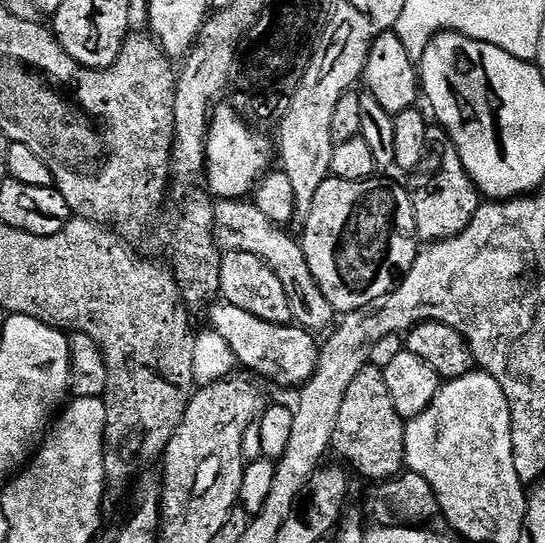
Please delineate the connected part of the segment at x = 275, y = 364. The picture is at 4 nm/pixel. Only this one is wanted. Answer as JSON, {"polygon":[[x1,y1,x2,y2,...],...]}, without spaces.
{"polygon":[[225,301,215,302,209,311,209,326,220,333,224,341,228,341,228,349,232,349,235,360,241,366,243,363,247,367,247,372,256,371,282,387,293,389,301,388,316,373,320,343,314,340,317,338,305,327,290,323,269,323]]}

